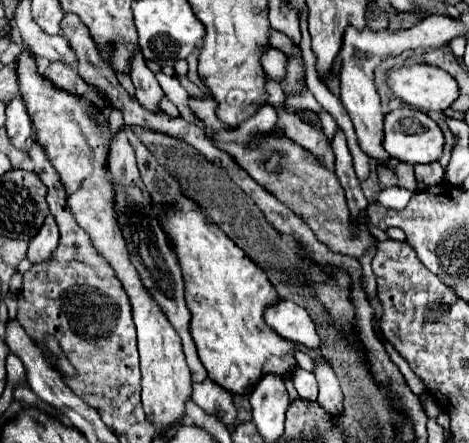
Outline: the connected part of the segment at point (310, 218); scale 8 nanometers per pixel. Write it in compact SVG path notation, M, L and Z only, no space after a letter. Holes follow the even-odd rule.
M262 136L262 146L252 150L252 152L244 150L244 146L240 146L240 144L216 144L216 146L222 148L224 152L228 152L260 186L264 186L268 192L274 192L274 196L280 202L284 202L292 212L296 212L300 218L304 218L306 224L316 234L316 238L320 242L324 242L332 252L362 258L370 248L376 248L376 238L372 236L370 228L364 222L366 212L360 212L360 216L356 218L356 224L354 224L350 220L344 190L340 188L336 174L326 170L324 166L320 166L308 150L294 144L290 138L286 138L286 136L282 136L282 138ZM274 150L284 152L282 170L278 174L268 174L264 170L264 160L266 160L268 152L274 152Z

